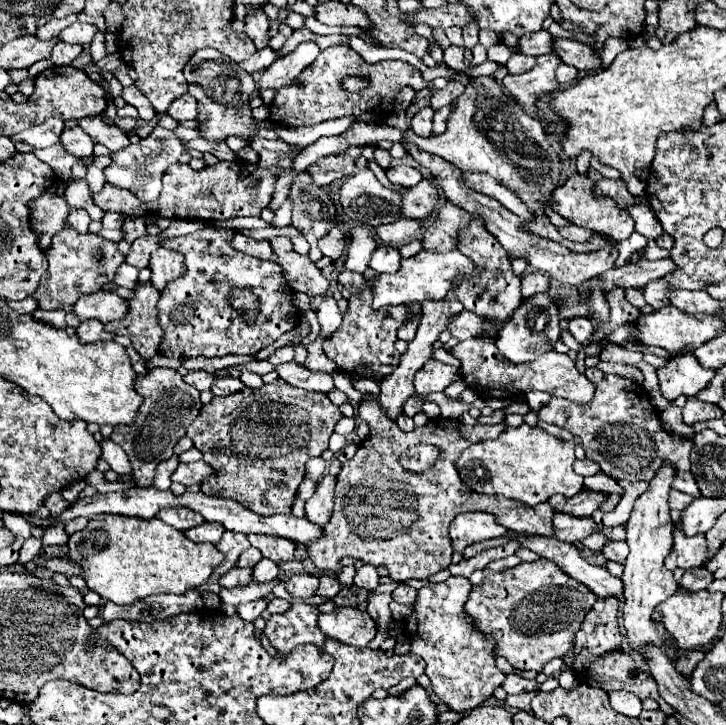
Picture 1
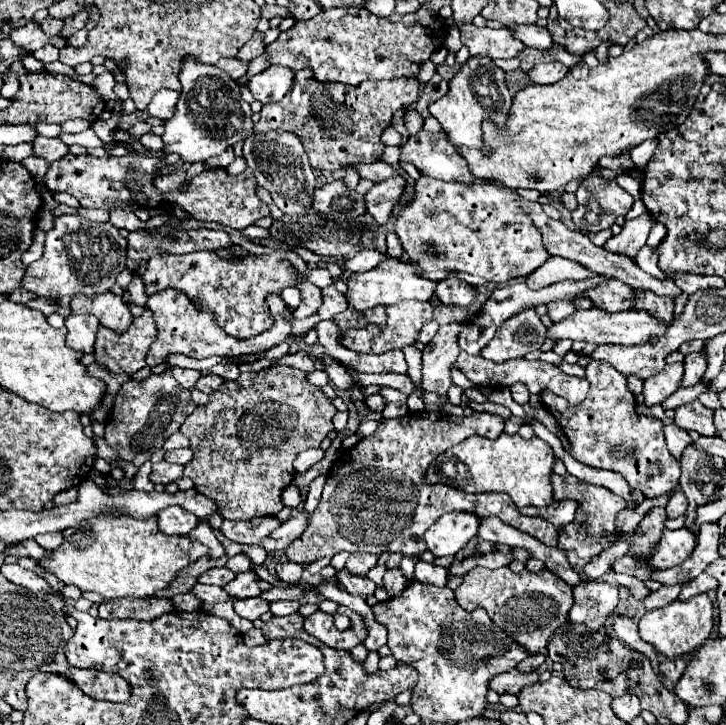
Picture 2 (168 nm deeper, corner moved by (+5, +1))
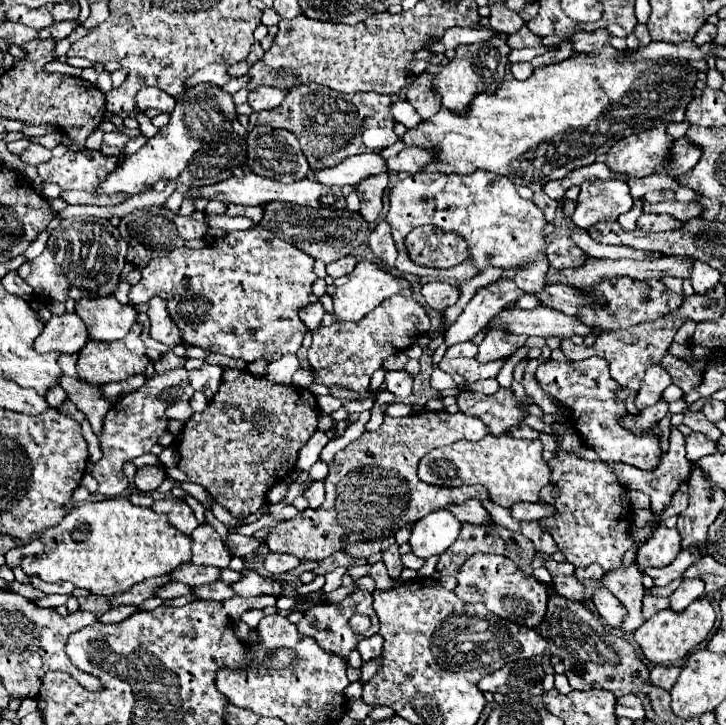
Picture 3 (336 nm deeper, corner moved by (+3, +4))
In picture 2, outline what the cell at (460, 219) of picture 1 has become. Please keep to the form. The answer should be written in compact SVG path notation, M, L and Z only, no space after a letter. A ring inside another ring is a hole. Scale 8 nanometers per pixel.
M420 177L416 181L416 197L402 211L396 221L396 235L410 259L414 259L424 271L464 271L472 275L480 275L492 283L510 283L518 277L526 277L536 271L550 253L542 245L540 231L532 225L526 211L518 205L516 191L504 187L498 181L490 181L488 185L462 185L462 183L446 183L430 177Z

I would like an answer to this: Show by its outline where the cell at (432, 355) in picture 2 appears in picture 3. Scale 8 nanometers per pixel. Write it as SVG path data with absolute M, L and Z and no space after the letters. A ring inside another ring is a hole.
M500 278L484 288L478 288L460 318L448 328L444 342L452 346L474 338L506 304L518 300L522 294L524 292L512 282L512 278Z

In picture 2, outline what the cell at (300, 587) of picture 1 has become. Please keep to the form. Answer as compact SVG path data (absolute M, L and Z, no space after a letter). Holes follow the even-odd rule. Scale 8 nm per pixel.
M290 561L278 563L278 565L276 565L276 575L278 575L278 579L282 579L284 583L294 585L294 583L298 583L300 577L302 577L302 567L300 567L298 563L290 563Z

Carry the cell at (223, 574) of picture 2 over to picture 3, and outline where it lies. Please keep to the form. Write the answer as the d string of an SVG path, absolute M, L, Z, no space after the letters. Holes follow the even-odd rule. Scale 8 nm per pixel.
M192 562L188 564L180 564L180 568L176 568L176 572L168 574L172 580L176 582L184 582L188 586L202 586L202 584L212 584L218 580L220 570L214 566L196 566Z

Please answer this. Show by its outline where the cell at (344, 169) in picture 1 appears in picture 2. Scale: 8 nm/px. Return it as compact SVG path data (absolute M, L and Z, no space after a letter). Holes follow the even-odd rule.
M306 69L294 75L294 85L280 103L266 105L260 111L262 117L254 125L254 133L286 129L300 137L314 169L338 171L350 163L378 161L384 151L380 135L390 125L394 111L412 105L418 97L420 83L416 77L366 81L358 87L346 87L340 83L318 83L314 75L310 75L310 69Z

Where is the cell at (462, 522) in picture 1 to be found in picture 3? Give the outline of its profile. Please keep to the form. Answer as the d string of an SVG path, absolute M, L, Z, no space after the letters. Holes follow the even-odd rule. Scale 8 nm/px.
M436 510L412 526L410 546L420 558L442 554L460 534L460 522L448 510Z

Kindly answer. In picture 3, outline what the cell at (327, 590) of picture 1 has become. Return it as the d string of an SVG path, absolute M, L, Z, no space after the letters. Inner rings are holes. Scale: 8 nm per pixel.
M252 570L242 572L242 578L238 582L234 582L232 590L238 596L260 596L260 594L274 594L280 596L280 582L272 580L272 578L264 578Z

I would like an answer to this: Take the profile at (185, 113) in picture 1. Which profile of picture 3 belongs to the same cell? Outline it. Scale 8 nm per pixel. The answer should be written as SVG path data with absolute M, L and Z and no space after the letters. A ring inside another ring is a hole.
M142 88L136 94L136 108L138 110L148 110L148 108L160 108L162 112L172 112L176 100L162 92L160 88Z

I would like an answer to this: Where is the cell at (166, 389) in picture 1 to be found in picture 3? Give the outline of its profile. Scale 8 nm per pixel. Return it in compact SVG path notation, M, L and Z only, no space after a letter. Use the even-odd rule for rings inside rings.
M178 368L174 372L164 372L160 376L156 374L142 388L126 394L124 398L120 398L118 402L114 402L110 406L108 414L104 416L102 432L98 434L102 458L94 464L94 470L92 470L92 476L98 482L100 494L118 496L129 487L129 480L122 471L124 462L130 462L130 460L150 452L150 448L158 442L158 438L164 432L168 432L168 428L166 428L168 418L166 418L164 410L178 400L190 400L192 394L194 394L194 390L188 382L188 370Z

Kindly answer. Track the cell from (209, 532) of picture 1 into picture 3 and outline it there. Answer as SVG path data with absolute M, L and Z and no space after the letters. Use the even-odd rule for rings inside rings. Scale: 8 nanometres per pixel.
M208 524L198 526L190 538L192 538L192 562L194 564L228 568L230 554L228 554L228 550L224 550L222 538L212 526L208 526Z

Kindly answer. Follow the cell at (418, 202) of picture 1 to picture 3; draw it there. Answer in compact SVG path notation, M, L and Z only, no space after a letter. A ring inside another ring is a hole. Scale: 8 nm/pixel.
M388 174L370 176L368 180L362 180L356 184L356 192L360 196L360 214L364 220L374 222L382 210L382 194L388 184Z

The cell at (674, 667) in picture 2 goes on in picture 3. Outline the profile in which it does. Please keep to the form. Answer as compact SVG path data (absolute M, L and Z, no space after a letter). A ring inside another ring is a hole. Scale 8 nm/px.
M654 666L650 670L650 682L658 688L664 688L664 690L670 690L672 684L676 682L680 674L680 668L678 666Z

